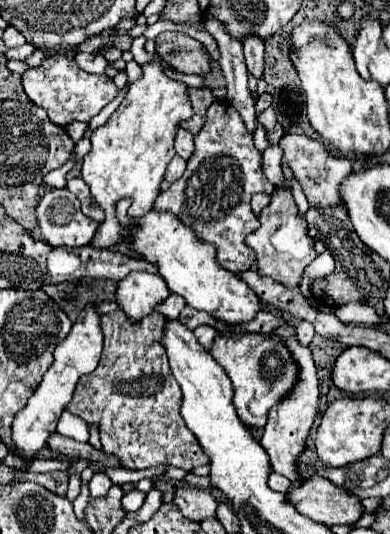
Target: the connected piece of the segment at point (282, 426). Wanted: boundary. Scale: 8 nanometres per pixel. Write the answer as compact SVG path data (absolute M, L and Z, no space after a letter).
M285 324L281 328L275 330L277 336L281 336L287 344L287 348L295 354L295 362L299 362L299 368L303 370L303 374L299 374L299 390L295 390L295 394L291 398L287 398L287 402L281 402L279 406L275 406L275 410L271 410L269 414L269 422L265 426L265 432L261 436L261 446L267 450L269 454L269 460L271 460L271 468L277 472L277 474L283 474L287 476L293 484L301 484L305 482L305 478L299 474L299 456L305 452L305 444L307 444L307 438L309 438L309 432L311 432L311 426L315 422L315 416L317 416L317 402L319 402L319 388L317 388L317 370L315 370L315 364L313 364L313 358L311 358L311 350L309 348L301 348L297 344L297 340L293 338L293 326Z

